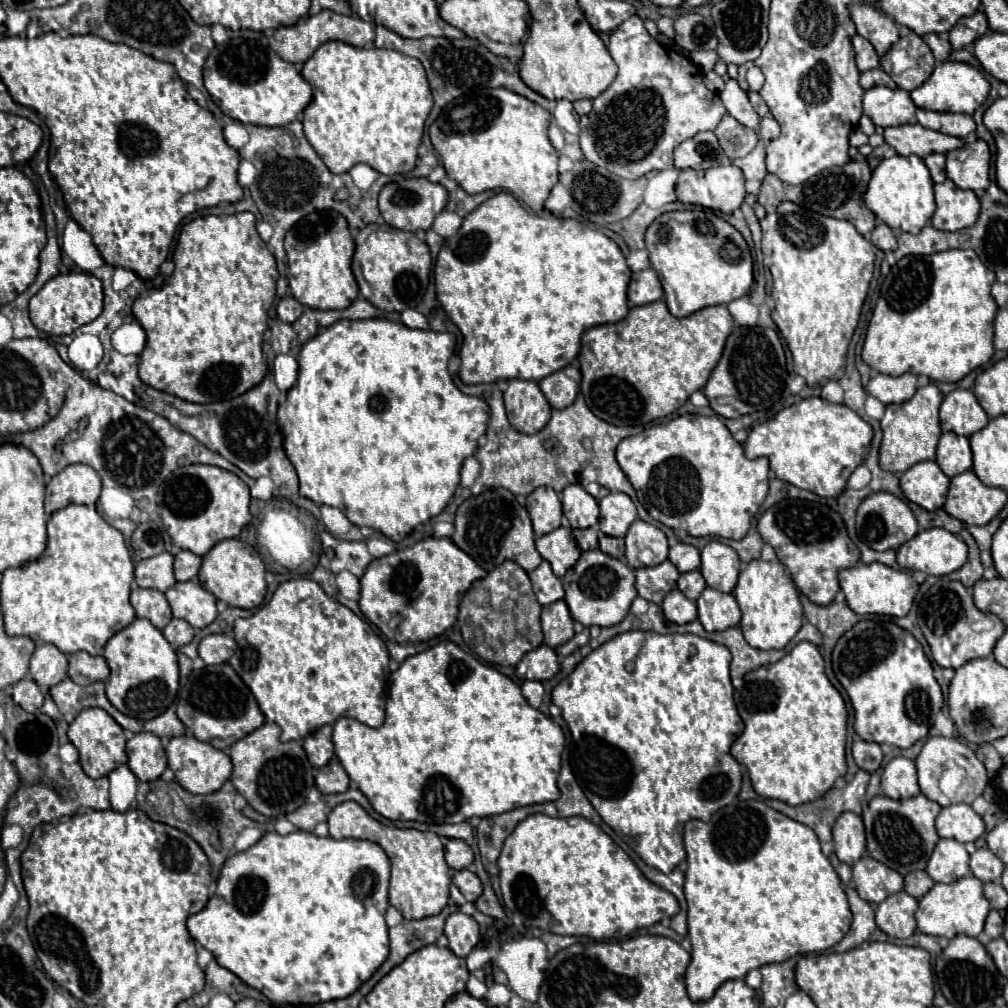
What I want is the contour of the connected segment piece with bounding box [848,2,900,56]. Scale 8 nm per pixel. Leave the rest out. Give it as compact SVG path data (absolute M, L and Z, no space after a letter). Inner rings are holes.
M862 2L850 4L848 8L850 8L852 22L856 24L856 32L860 36L866 36L866 40L874 44L878 56L886 54L888 48L900 38L896 22L884 12L878 12L870 4L862 4Z

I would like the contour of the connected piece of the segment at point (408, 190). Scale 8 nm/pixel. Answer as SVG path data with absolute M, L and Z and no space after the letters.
M392 178L380 192L378 208L382 218L404 232L416 232L416 230L428 230L434 222L434 218L446 208L448 192L442 184L432 184L428 178Z

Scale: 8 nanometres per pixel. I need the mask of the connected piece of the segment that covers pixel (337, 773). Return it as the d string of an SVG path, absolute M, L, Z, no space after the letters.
M336 758L330 760L326 766L322 766L316 774L316 786L322 794L344 792L348 790L348 784L350 784L350 778Z

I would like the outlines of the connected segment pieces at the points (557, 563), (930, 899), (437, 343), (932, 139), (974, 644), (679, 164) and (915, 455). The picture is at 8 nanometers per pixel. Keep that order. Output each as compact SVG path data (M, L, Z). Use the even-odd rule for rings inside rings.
M558 528L546 536L536 538L536 550L544 560L550 562L556 576L564 576L580 556L580 548L572 536L572 530L566 528Z
M964 876L952 884L934 884L932 890L920 898L916 910L916 924L920 932L932 936L944 936L944 938L954 938L956 934L978 936L984 928L988 910L990 904L984 898L982 882L976 876Z
M384 318L338 320L332 326L320 330L314 338L310 338L298 354L298 364L300 364L298 380L288 390L284 406L278 408L278 426L282 428L284 450L298 472L300 496L310 498L318 506L322 506L322 504L334 506L334 508L342 510L352 524L380 530L384 536L388 536L394 542L404 540L414 530L414 526L426 524L432 516L440 514L446 508L448 500L452 498L456 486L460 484L460 466L462 466L464 458L474 454L474 450L478 446L478 438L486 432L486 424L488 424L488 404L476 396L462 394L450 378L448 360L454 352L454 344L456 344L456 338L448 332L412 330L400 322L392 322L392 320L384 320Z
M904 124L904 126L884 128L884 140L900 156L916 154L920 158L924 158L928 154L934 154L934 152L946 154L946 152L956 150L964 144L964 140L958 140L958 138L946 136L942 132L922 128L920 124Z
M938 580L918 604L918 626L930 644L932 658L938 666L960 668L974 658L988 658L996 640L1004 634L1006 626L998 616L980 612L972 602L972 592L962 582Z
M698 132L696 136L678 144L674 150L674 166L678 170L682 168L706 170L720 166L722 162L724 162L724 152L714 132Z
M928 384L924 388L918 388L916 394L906 400L904 404L888 404L886 412L880 420L882 426L882 444L880 444L880 466L888 472L902 474L910 466L922 460L932 460L936 456L936 444L940 438L940 426L938 426L938 408L942 402L942 392L936 388L936 384Z

